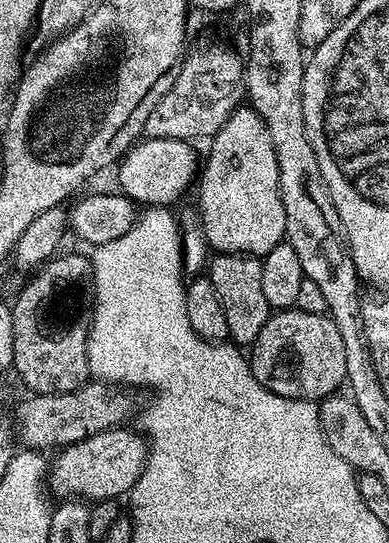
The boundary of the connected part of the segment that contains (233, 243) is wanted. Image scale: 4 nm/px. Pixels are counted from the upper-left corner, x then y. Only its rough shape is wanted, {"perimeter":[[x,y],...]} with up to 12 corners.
{"perimeter":[[238,106],[208,141],[197,208],[214,253],[285,240],[267,126]]}

